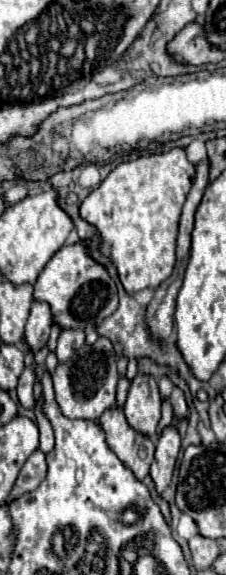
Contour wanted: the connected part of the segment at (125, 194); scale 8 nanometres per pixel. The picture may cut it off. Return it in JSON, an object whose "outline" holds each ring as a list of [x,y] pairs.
{"outline":[[[180,147],[162,155],[138,157],[118,165],[80,205],[82,217],[96,225],[102,239],[112,245],[112,261],[128,293],[134,295],[148,287],[156,289],[170,277],[176,263],[180,211],[194,173],[196,167]]]}

